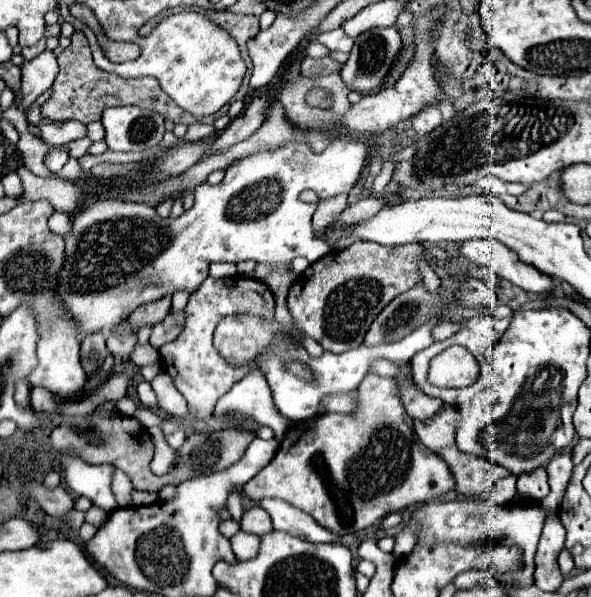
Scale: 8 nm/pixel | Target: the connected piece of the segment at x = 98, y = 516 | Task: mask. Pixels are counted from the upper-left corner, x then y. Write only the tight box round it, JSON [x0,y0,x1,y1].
[85,505,107,527]

